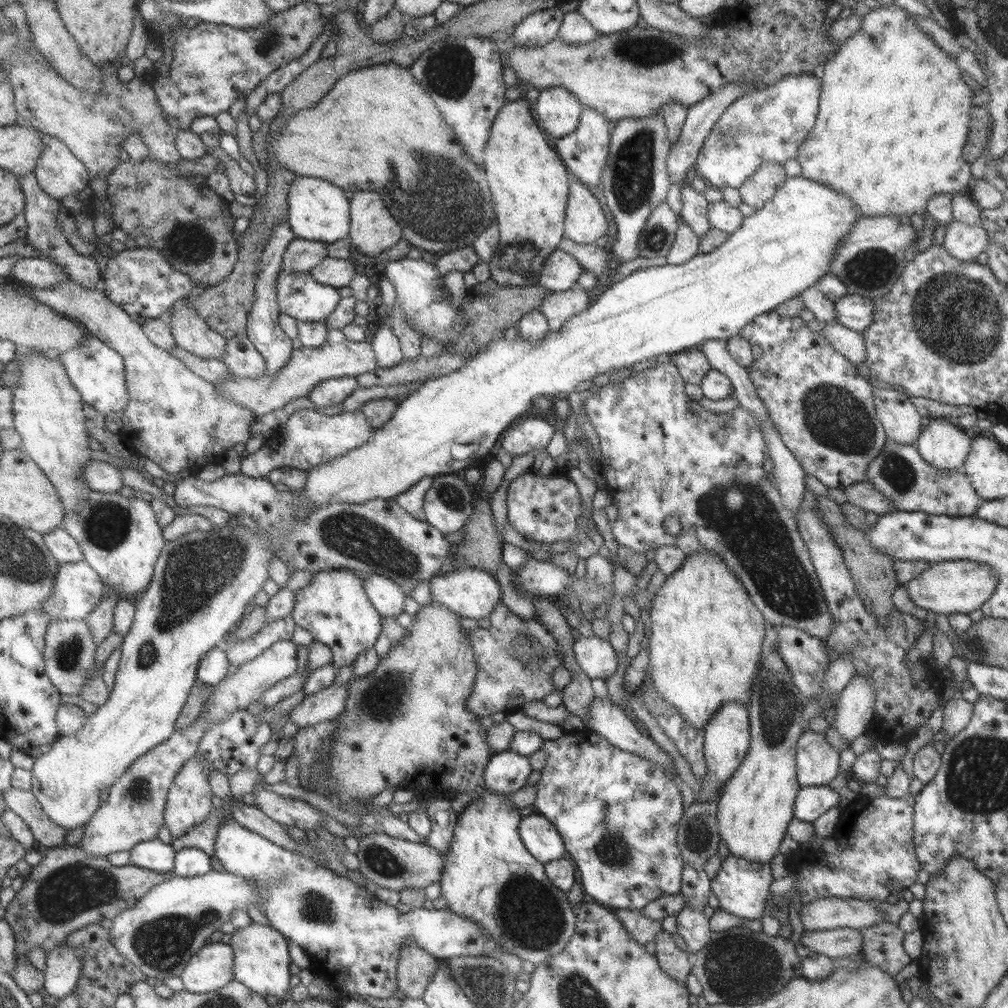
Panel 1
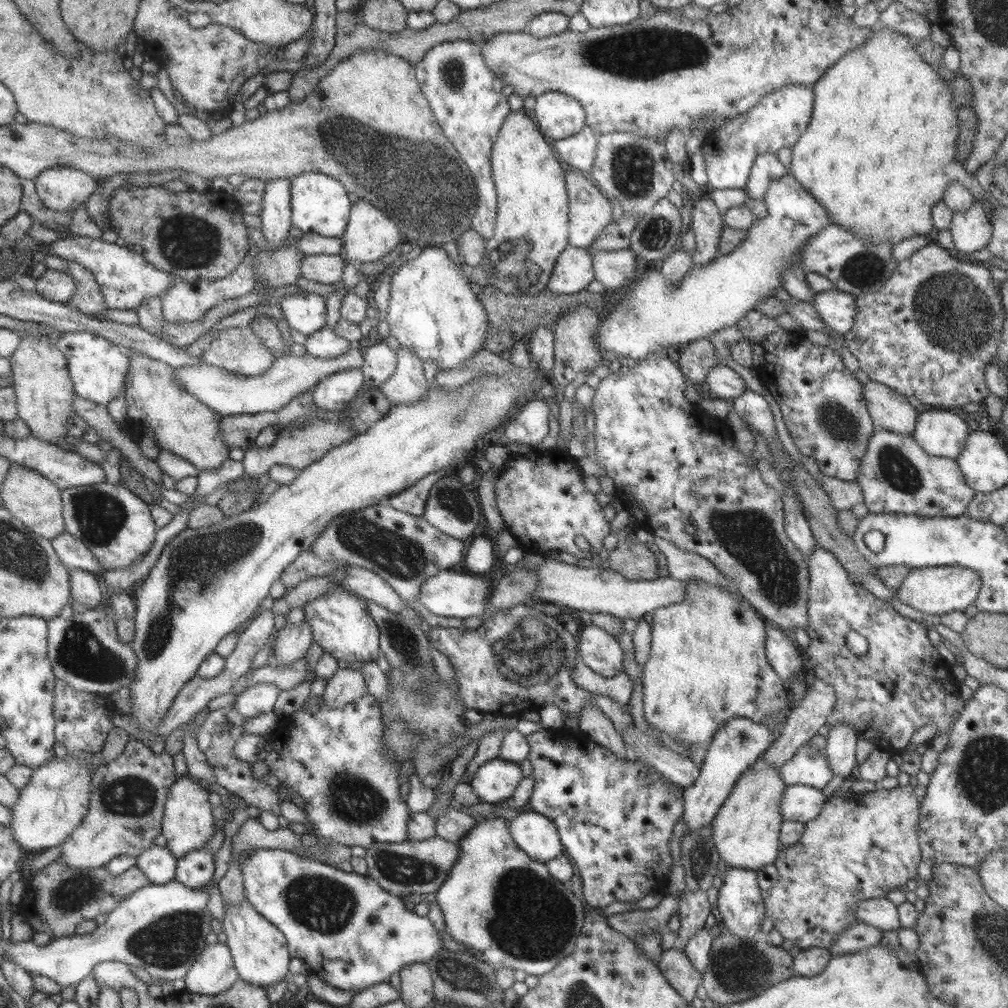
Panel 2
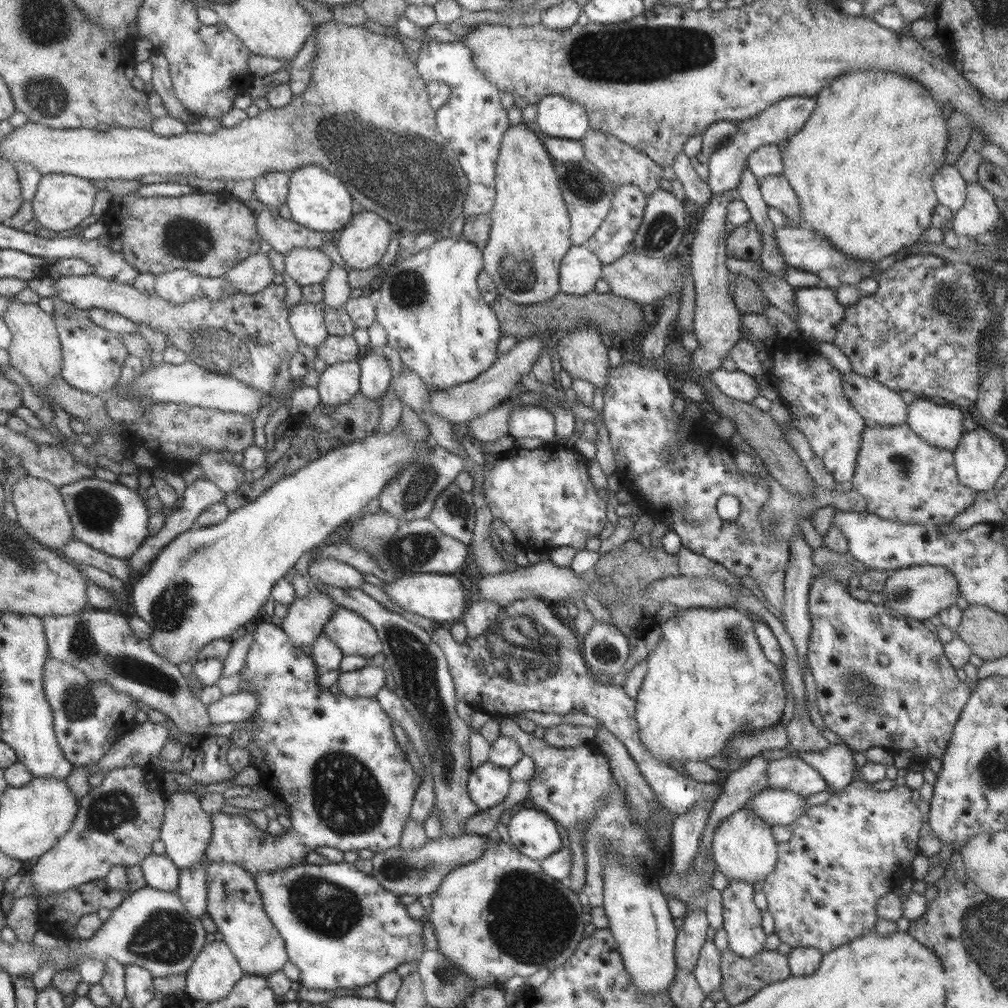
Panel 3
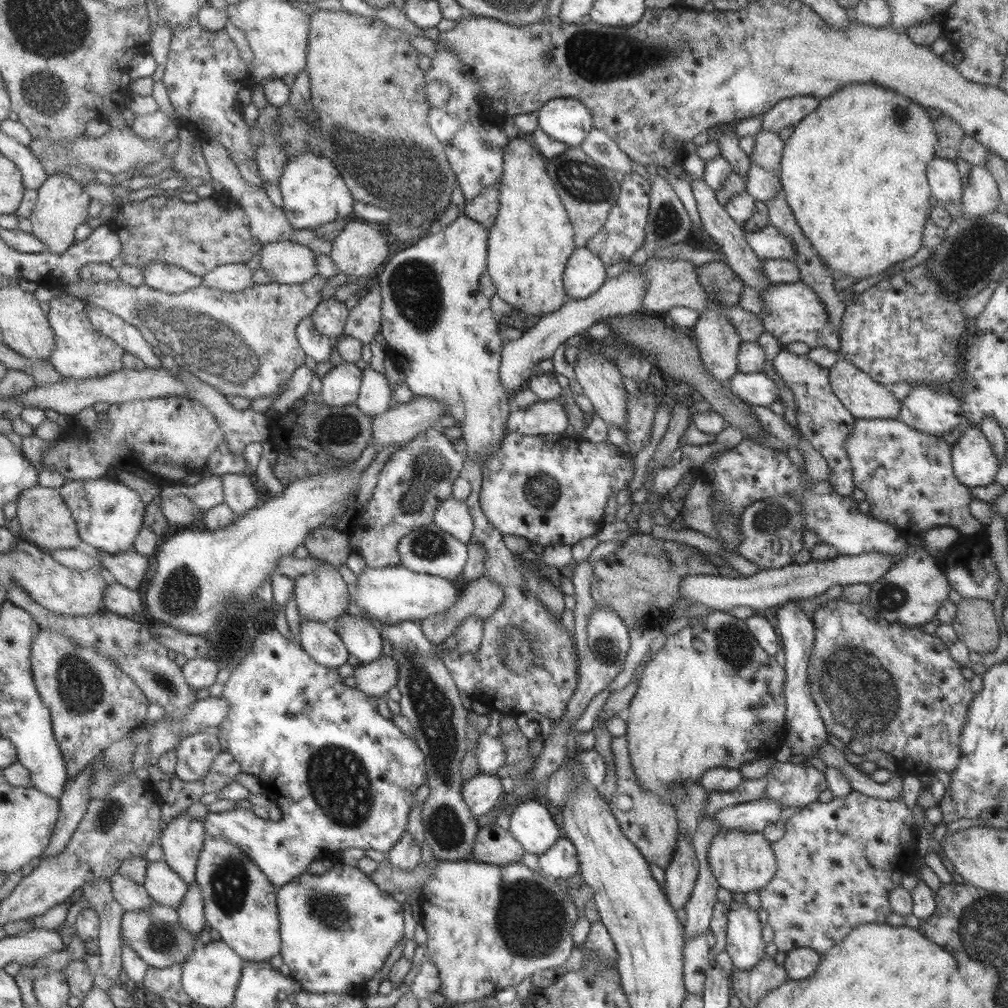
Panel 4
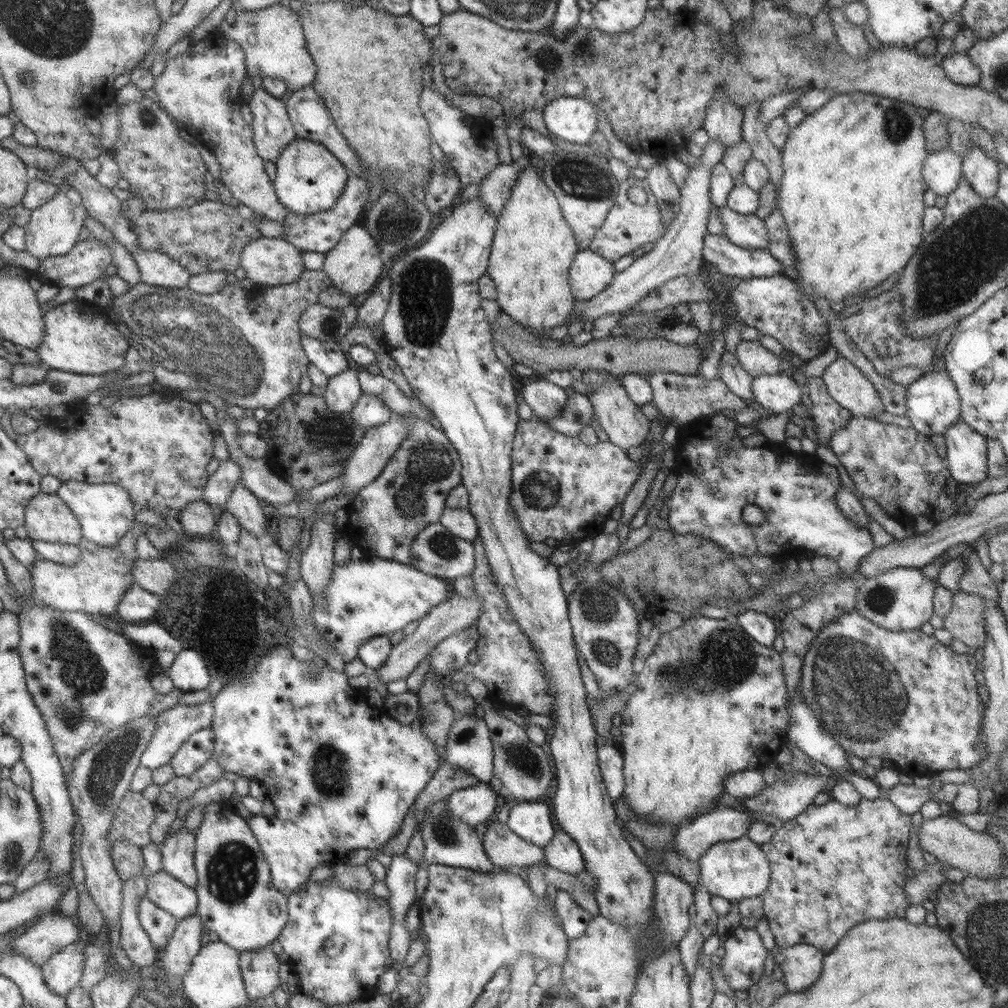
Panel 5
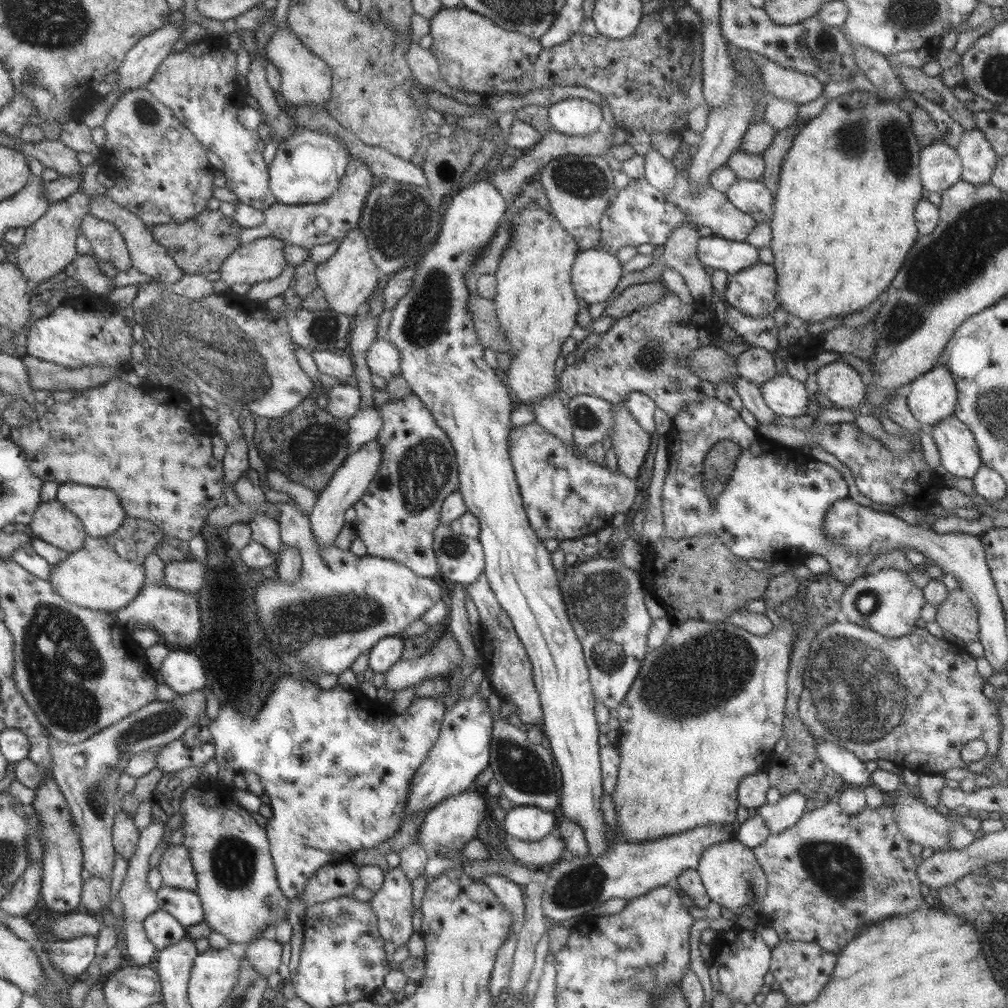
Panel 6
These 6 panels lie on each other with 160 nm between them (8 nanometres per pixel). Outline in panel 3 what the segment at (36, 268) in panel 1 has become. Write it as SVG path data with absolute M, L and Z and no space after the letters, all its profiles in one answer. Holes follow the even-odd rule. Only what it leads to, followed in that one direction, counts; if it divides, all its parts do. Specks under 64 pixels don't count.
M93 273L84 275L63 275L53 280L53 293L63 303L72 304L81 311L89 308L111 310L135 324L143 324L167 337L169 347L177 348L185 354L187 361L214 373L232 376L243 384L263 392L273 390L273 378L282 362L288 362L297 352L298 340L293 335L287 318L289 308L285 307L285 286L271 284L251 295L237 292L225 299L209 301L199 298L183 304L169 304L155 294L143 295L133 286L105 281Z

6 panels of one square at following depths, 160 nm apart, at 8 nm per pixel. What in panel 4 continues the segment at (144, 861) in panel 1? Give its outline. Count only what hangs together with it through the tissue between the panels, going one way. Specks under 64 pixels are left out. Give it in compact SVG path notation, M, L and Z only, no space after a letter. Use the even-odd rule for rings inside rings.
M163 860L147 862L142 885L152 901L161 904L161 906L169 906L169 908L177 910L188 884L183 882L181 877L173 872Z

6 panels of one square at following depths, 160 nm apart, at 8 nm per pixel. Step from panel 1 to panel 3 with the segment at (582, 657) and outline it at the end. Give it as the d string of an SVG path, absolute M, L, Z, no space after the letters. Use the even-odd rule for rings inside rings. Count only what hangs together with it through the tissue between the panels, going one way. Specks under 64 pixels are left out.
M594 622L581 641L581 653L590 672L619 674L629 654L627 636L617 627Z

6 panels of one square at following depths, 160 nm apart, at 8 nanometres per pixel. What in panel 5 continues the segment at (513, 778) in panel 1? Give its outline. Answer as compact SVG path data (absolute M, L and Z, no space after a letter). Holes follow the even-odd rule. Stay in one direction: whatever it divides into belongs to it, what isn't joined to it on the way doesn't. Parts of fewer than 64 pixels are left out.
M479 782L475 786L459 788L445 799L447 812L459 819L461 824L475 828L487 823L487 818L495 812L497 806L496 785L492 782Z

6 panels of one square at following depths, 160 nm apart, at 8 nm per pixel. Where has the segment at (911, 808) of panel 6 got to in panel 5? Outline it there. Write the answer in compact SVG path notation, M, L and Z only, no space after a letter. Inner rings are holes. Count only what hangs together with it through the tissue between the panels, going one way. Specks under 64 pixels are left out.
M939 815L922 820L921 825L917 827L916 836L920 848L932 854L938 862L942 862L948 867L965 870L969 876L983 880L999 877L1001 856L1004 854L1002 844L997 842L997 838L986 834L985 831L969 830L967 826L958 822L954 815L950 817Z

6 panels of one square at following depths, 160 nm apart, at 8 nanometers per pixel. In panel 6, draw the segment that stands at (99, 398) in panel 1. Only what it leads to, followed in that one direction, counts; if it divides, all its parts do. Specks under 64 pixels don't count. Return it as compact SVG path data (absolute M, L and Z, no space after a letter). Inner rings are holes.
M91 293L78 296L66 296L53 312L31 322L26 338L26 355L43 360L47 363L59 365L67 369L95 367L119 367L130 360L130 347L135 342L131 337L131 326L127 320L106 301L105 296Z

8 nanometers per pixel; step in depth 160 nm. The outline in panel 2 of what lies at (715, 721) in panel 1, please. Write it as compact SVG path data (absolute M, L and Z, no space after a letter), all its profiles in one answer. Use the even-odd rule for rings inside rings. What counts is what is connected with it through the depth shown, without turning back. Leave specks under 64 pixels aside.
M730 718L722 724L712 736L706 747L703 763L699 769L699 776L691 787L685 787L682 792L683 813L682 818L685 825L683 834L689 834L691 830L709 827L713 817L723 804L729 792L733 790L735 782L739 776L750 769L757 757L761 755L767 747L777 740L783 724L769 726L768 732L764 725L748 718Z

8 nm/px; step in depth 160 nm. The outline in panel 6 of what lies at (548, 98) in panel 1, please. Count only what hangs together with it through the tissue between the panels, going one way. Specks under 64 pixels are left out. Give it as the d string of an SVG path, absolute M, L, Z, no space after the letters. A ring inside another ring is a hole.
M570 97L548 107L548 122L565 136L587 136L604 125L600 107L586 99Z

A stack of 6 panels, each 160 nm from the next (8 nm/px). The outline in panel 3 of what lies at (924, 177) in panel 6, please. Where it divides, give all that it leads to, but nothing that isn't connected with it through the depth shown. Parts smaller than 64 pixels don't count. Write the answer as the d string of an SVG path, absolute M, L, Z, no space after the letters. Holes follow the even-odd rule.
M945 164L933 174L932 185L939 204L953 212L963 206L967 183L954 165Z

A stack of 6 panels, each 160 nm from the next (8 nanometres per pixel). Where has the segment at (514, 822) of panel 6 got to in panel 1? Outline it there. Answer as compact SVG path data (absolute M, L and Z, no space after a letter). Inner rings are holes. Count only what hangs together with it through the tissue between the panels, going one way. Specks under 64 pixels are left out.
M533 811L529 816L520 817L517 832L521 842L523 842L524 848L527 849L527 852L541 864L551 862L551 860L564 858L566 850L564 849L561 836L559 836L557 830L553 827L553 824L544 816Z

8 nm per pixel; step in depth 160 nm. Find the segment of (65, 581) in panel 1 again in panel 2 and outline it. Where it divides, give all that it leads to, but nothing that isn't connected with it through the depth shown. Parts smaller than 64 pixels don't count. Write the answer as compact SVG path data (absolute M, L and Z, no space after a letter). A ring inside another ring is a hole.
M71 569L68 573L69 592L75 608L98 608L104 601L100 577L91 572Z

